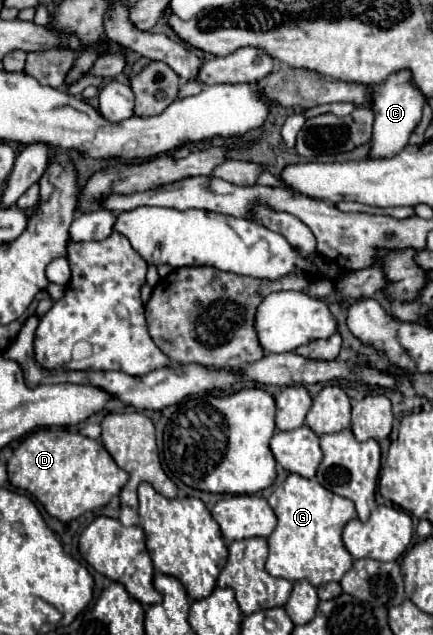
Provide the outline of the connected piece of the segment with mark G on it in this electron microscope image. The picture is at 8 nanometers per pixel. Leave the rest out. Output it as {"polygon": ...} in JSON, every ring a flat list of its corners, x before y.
{"polygon":[[289,474,287,480,269,496,269,506,277,516,277,528,267,538,267,572,289,582,309,580,313,586,339,582,353,564,351,554,343,546,341,532,343,526,355,518,355,504,325,490,315,480,303,478,299,474]]}

